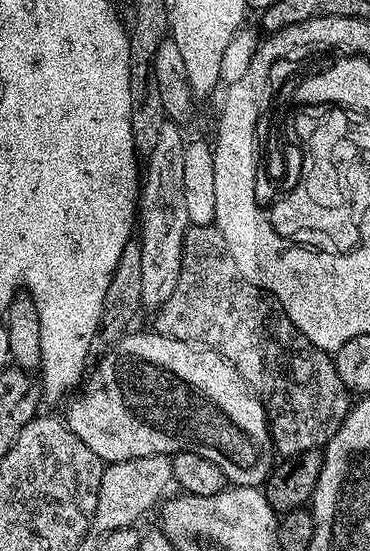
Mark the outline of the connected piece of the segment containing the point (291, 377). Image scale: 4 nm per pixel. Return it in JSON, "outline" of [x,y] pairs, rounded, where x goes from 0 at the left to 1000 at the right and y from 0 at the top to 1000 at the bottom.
{"outline":[[[573,407],[508,410],[489,459],[489,503],[457,546],[416,566],[422,603],[478,619],[522,623],[581,637],[616,652],[641,677],[668,693],[692,721],[711,731],[722,751],[722,777],[732,780],[732,808],[765,829],[795,829],[870,813],[911,786],[954,737],[951,719],[922,691],[905,653],[865,630],[849,630],[781,583],[781,575],[743,544],[695,517],[684,517],[630,481],[611,445],[597,439]]]}

